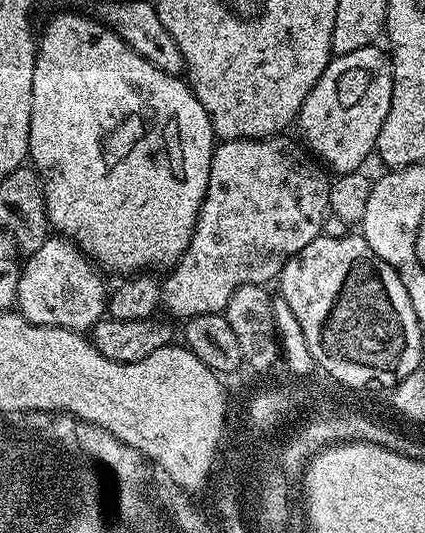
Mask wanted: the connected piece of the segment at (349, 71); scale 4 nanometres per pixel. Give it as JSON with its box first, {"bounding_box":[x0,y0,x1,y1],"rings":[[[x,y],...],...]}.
{"bounding_box":[297,45,393,174],"rings":[[[368,45],[357,51],[336,54],[330,58],[323,75],[308,93],[298,113],[297,127],[300,127],[303,133],[302,140],[316,158],[319,158],[330,170],[335,169],[333,171],[338,174],[360,170],[367,157],[372,156],[376,150],[383,123],[386,122],[387,112],[390,110],[393,71],[384,50],[378,47]]]}

